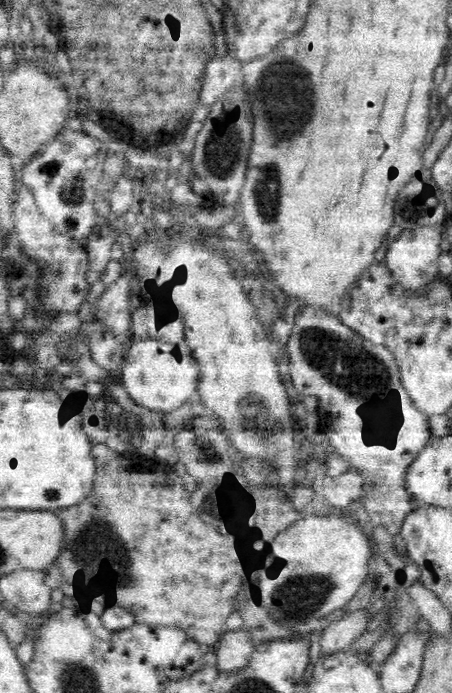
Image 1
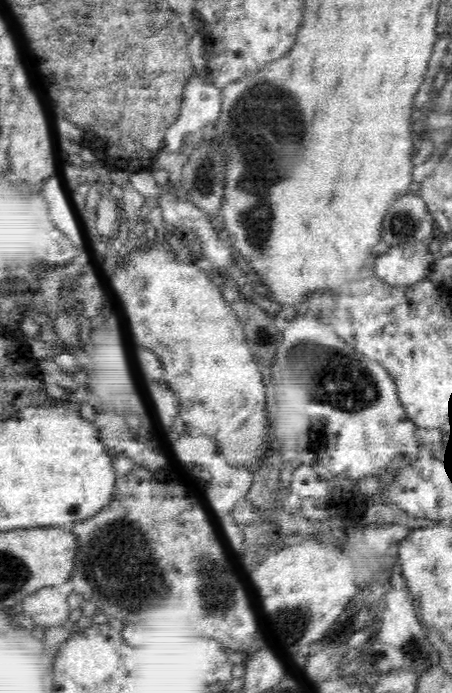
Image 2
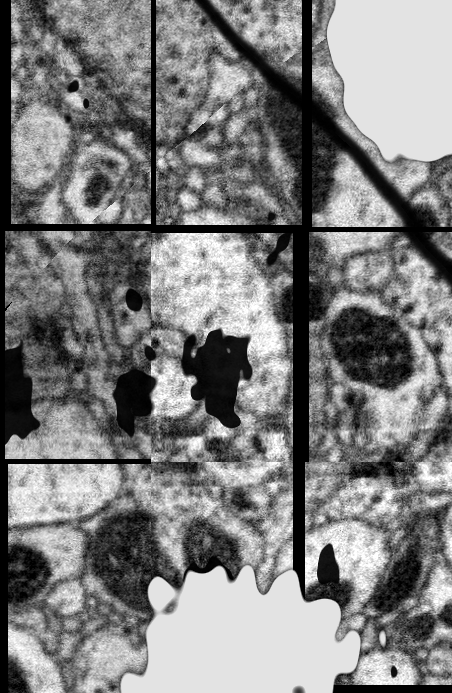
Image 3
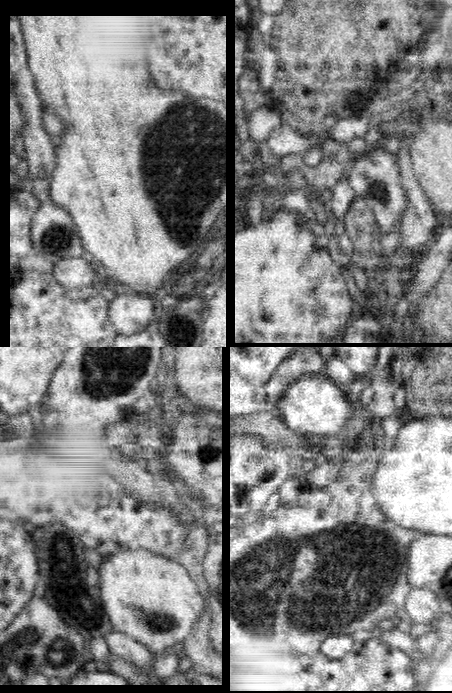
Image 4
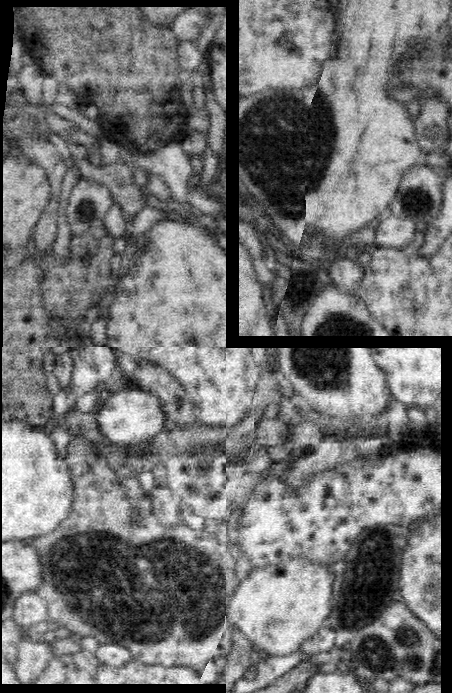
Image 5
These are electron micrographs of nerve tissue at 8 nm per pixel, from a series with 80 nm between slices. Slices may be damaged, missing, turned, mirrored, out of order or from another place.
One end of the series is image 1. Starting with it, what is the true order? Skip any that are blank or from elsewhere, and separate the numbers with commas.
1, 2, 3, 4, 5

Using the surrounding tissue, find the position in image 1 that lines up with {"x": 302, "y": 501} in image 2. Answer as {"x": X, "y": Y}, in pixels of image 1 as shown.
{"x": 308, "y": 482}

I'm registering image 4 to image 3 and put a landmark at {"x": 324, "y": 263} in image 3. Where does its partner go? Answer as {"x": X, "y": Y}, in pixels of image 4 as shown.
{"x": 172, "y": 301}

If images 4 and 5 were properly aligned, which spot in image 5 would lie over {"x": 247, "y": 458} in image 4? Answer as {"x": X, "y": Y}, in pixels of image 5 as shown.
{"x": 207, "y": 464}

